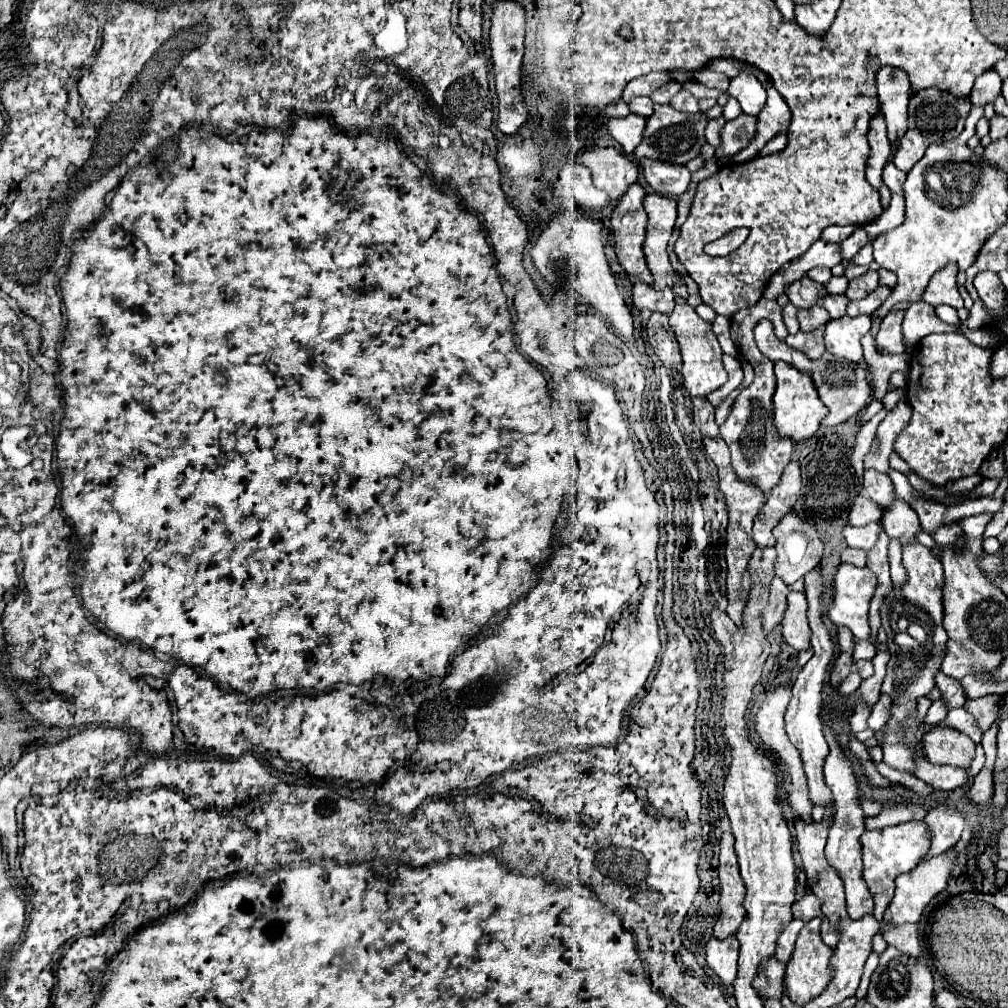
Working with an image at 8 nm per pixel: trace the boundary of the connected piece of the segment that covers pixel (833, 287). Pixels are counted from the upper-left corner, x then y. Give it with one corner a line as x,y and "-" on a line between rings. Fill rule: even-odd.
842,275
842,277
832,277
828,283
826,283
826,289
828,293
844,293
848,287
848,279

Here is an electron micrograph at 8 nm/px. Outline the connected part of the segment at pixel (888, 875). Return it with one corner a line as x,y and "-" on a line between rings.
908,821
900,823
894,827
884,827
884,829
872,829
864,831
862,835
862,861
864,861
864,881
868,889
874,895
876,909
874,909
874,919
884,925
884,911
890,905
892,899
892,889
894,889
894,879
904,873
914,869
924,853
930,849
930,827
926,827
924,821

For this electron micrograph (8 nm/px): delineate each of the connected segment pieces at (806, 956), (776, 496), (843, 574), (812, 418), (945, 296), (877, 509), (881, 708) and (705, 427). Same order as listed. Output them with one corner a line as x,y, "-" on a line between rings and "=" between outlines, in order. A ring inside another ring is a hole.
812,919
804,925
804,929
800,931
800,937
796,939
794,945
794,953
792,953
792,961
786,967
786,975
784,975
784,987
788,991
788,997
796,1003
796,1005
806,1005
808,1001
816,999
832,981
834,977
834,969
830,965
830,959
834,955
834,949
828,947
822,937
820,937
820,925
822,919
=
792,461
790,467
786,467
784,471
782,481
778,483
778,487
774,487
772,495
762,507
762,513
756,515
754,541
760,549
776,547
776,539
772,531
780,523
780,519
792,511
794,503
800,497
800,487
802,487
800,467
798,467
798,461
=
842,563
834,575
834,597
828,617
832,623
848,627
856,641
870,637
868,607
876,585
876,575
868,567
860,569
=
776,361
774,371
776,371
776,393
772,401
774,401
774,423
778,433
794,441
810,439
818,431
820,421
828,415
826,405
820,401
816,387
808,375
798,373
794,367
790,367
784,361
=
946,267
942,271
938,271
938,275
932,275
926,291
922,293
922,301
930,303
930,305
940,305
940,303
948,303
956,309
964,307
964,301
956,289
956,275
954,275
954,267
=
858,495
856,501
854,501
854,505
850,507
850,517
848,517
848,521
850,521
852,525
862,527
862,525
868,525
868,523
872,523
872,521
880,521
882,515
884,515
884,509
882,509
878,503
874,503
874,501
868,499
868,497
=
880,697
880,701
874,705
872,709
872,715
868,719
868,725
870,729
874,731
880,731
884,725
886,725
886,719
888,719
888,709
890,709
890,697
=
692,399
694,423
702,431
702,437
718,437
718,425
714,421
714,409
706,399

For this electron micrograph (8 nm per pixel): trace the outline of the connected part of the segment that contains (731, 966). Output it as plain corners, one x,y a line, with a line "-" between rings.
710,939
706,943
706,963
722,979
724,985
734,985
738,973
738,939

